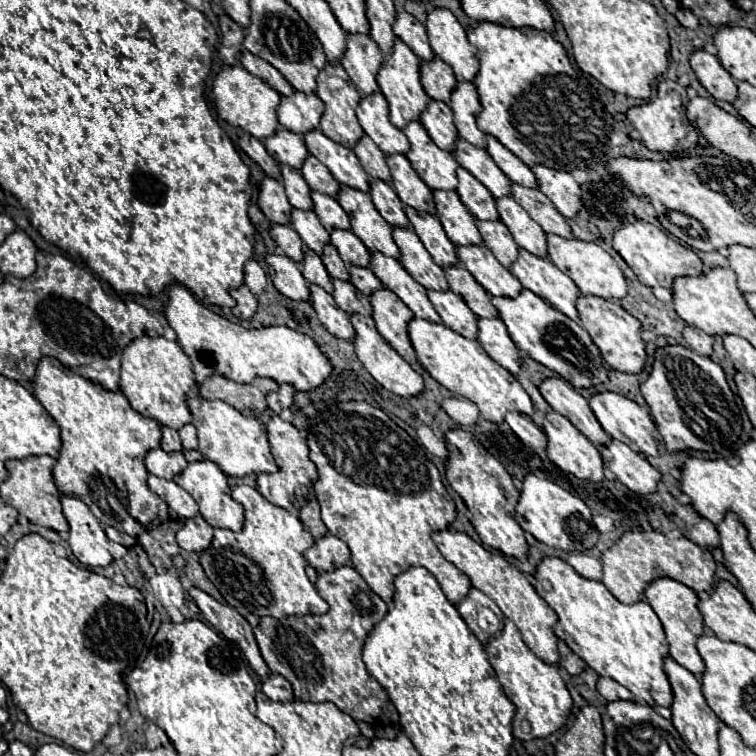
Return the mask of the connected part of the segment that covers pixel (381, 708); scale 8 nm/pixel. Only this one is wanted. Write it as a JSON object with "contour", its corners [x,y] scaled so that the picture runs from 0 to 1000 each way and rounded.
{"contour":[[[452,749],[444,754],[421,754],[418,767],[421,786],[437,799],[437,807],[431,812],[410,812],[410,815],[378,815],[378,817],[344,817],[344,825],[336,831],[339,849],[344,854],[347,870],[354,878],[357,889],[376,894],[389,913],[389,923],[407,926],[407,929],[442,929],[455,944],[460,944],[468,952],[481,952],[487,958],[503,958],[503,960],[519,960],[526,963],[526,942],[516,931],[511,913],[487,892],[476,862],[481,854],[481,847],[495,825],[505,820],[505,815],[513,810],[508,794],[489,780],[489,775],[479,767],[479,762],[466,749]]]}

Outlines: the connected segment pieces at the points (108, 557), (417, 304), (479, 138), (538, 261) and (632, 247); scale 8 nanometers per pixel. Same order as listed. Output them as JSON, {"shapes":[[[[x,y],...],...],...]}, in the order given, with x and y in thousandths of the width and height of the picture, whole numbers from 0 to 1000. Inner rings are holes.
{"shapes":[[[[82,656],[79,664],[93,693],[90,720],[95,733],[114,749],[143,749],[148,743],[148,733],[143,730],[143,709],[127,683],[108,661],[98,656]]],[[[492,333],[489,357],[508,376],[508,381],[519,384],[553,421],[563,421],[571,426],[582,426],[579,413],[569,402],[563,392],[563,381],[553,376],[529,349],[529,344],[508,339],[505,333]]],[[[608,108],[595,127],[593,140],[601,148],[601,164],[608,177],[608,183],[619,185],[622,190],[632,196],[643,196],[640,175],[630,169],[630,146],[635,148],[638,140],[632,135],[632,122],[627,119],[624,108]]],[[[688,328],[683,347],[675,352],[675,360],[688,370],[688,376],[696,384],[704,384],[717,397],[722,397],[728,405],[749,415],[751,421],[765,423],[759,399],[767,384],[725,341],[712,341]]],[[[825,294],[815,307],[812,307],[812,331],[825,341],[825,347],[833,352],[833,357],[844,365],[844,370],[860,381],[868,376],[876,381],[886,381],[889,370],[894,365],[923,365],[929,362],[929,347],[921,339],[921,333],[910,325],[897,323],[889,317],[884,310],[870,304],[868,299],[857,294]]]]}

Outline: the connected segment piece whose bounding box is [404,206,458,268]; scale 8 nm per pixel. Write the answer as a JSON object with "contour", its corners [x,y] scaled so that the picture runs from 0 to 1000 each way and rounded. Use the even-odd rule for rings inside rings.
{"contour":[[[534,272],[534,280],[548,302],[548,307],[553,310],[553,315],[558,317],[561,328],[566,331],[566,336],[571,339],[571,344],[582,352],[582,354],[593,354],[601,352],[606,347],[603,339],[603,328],[601,323],[593,317],[582,291],[577,283],[558,283],[556,278],[548,278],[542,272]]]}

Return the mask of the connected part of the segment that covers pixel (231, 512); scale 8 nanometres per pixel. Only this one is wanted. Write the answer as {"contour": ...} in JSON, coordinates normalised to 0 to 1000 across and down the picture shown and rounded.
{"contour":[[[262,608],[262,611],[251,611],[249,619],[241,627],[230,630],[230,638],[235,638],[235,643],[241,643],[259,664],[265,672],[265,680],[270,683],[270,688],[283,696],[283,698],[302,698],[310,704],[320,701],[323,693],[323,672],[304,656],[304,643],[302,643],[302,632],[299,627],[288,619],[288,614],[278,611],[278,608]]]}

